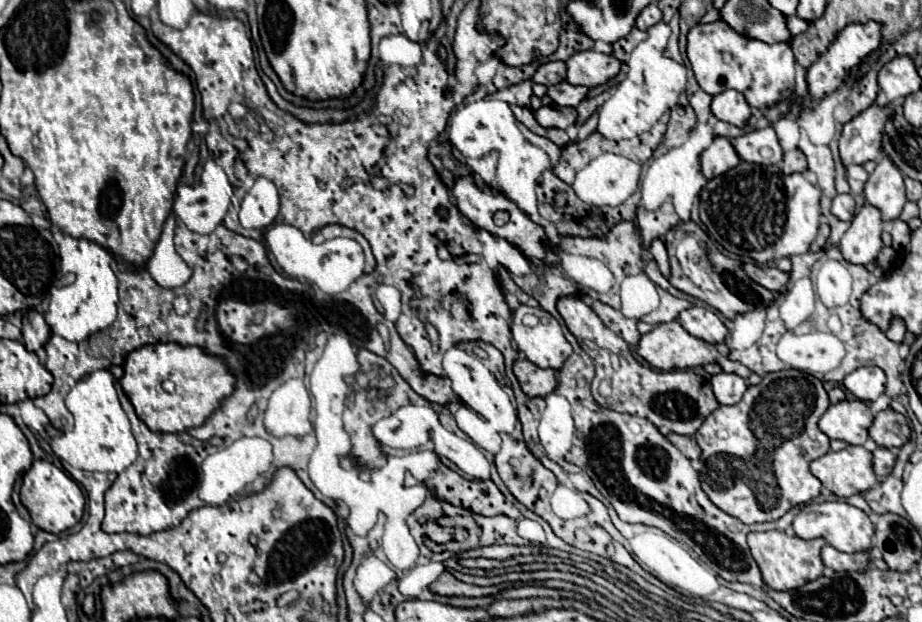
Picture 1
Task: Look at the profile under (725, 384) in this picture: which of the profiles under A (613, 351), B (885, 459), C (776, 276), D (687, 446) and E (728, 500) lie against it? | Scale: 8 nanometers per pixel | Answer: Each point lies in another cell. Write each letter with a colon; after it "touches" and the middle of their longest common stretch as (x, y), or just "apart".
A: touches (713, 392)
B: apart
C: apart
D: apart
E: touches (739, 400)

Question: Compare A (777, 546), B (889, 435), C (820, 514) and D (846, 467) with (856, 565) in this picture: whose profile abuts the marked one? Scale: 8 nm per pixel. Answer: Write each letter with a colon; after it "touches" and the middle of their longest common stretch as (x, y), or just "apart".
A: touches (820, 556)
B: apart
C: touches (846, 551)
D: apart

